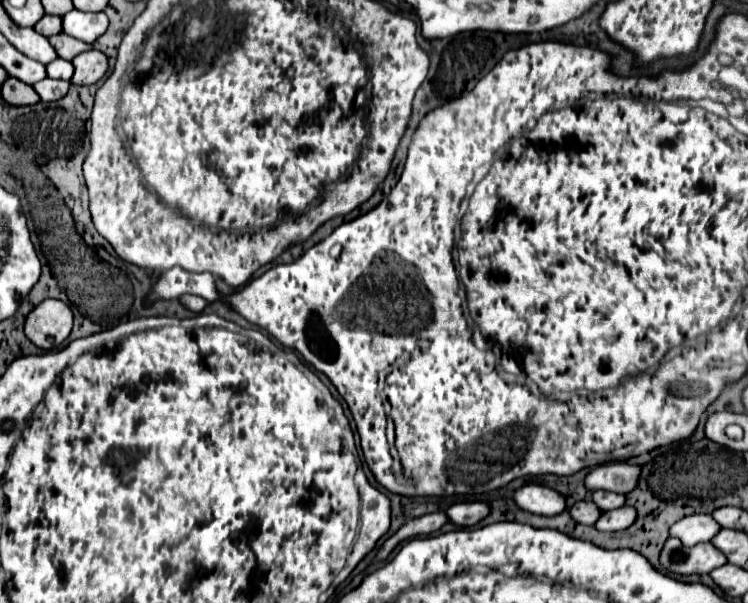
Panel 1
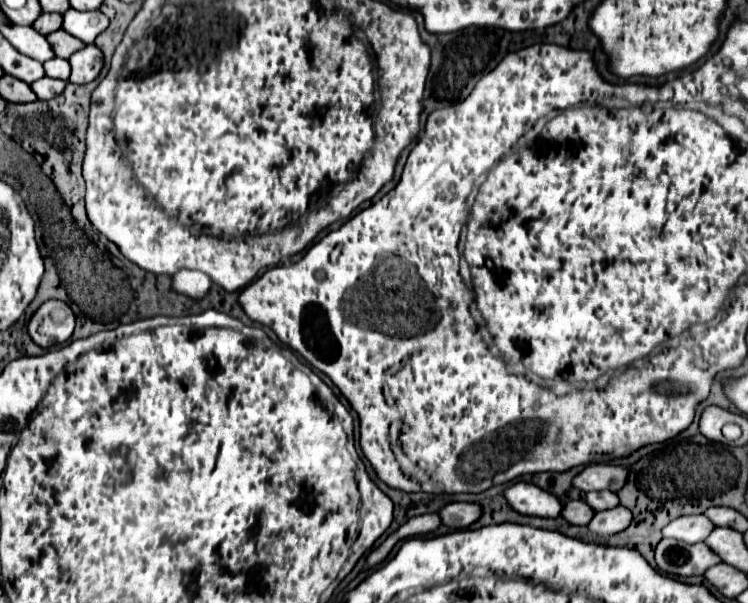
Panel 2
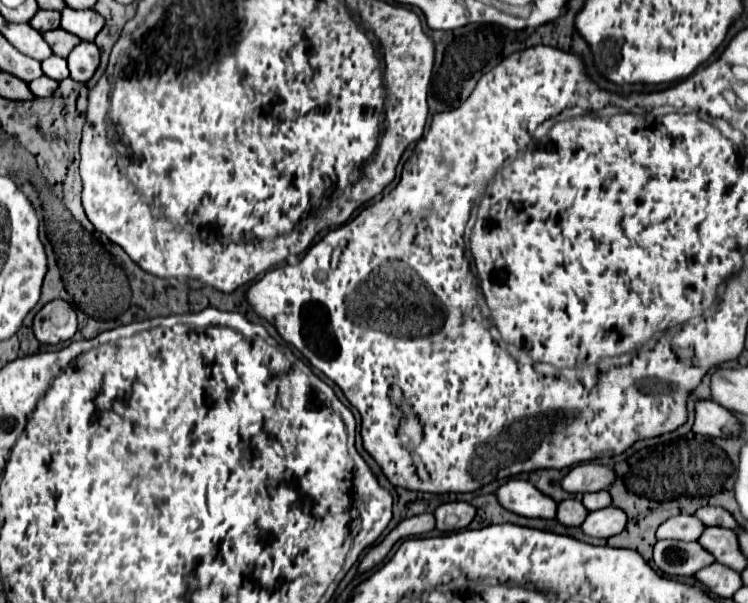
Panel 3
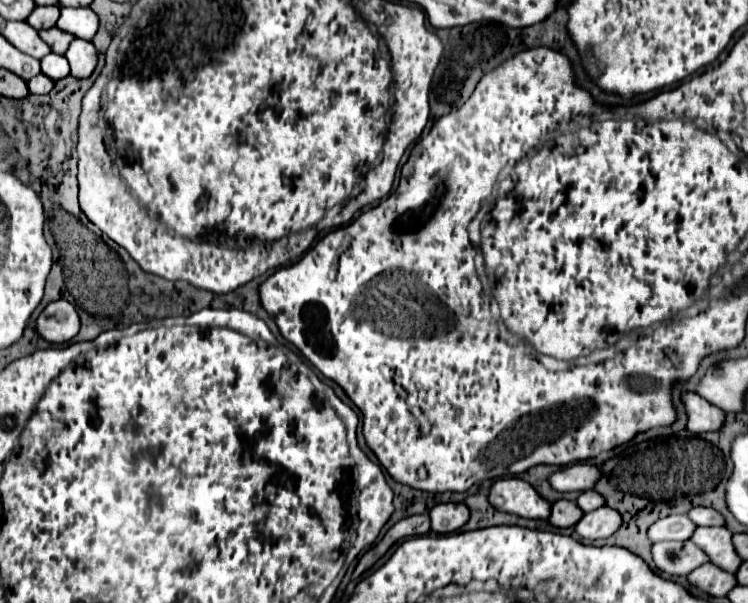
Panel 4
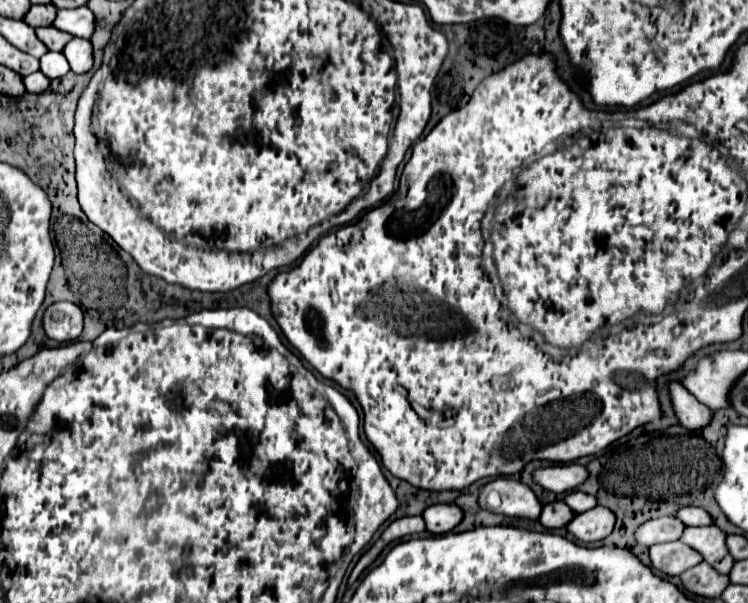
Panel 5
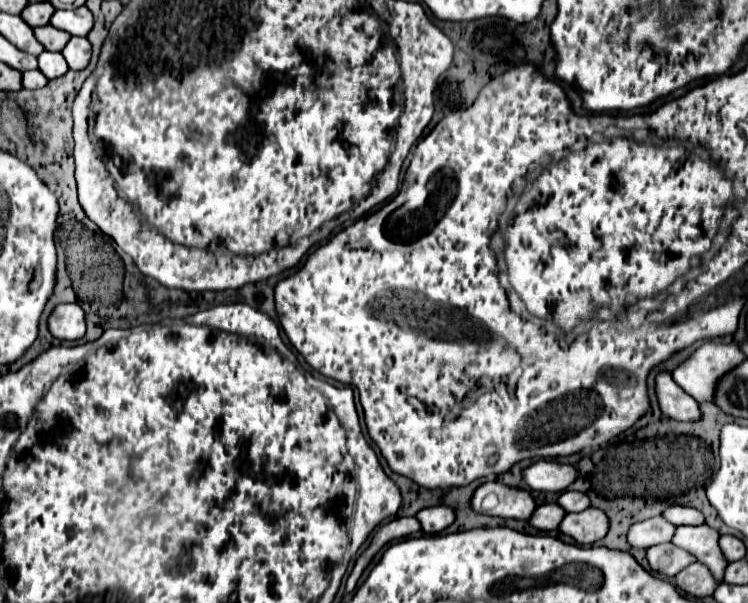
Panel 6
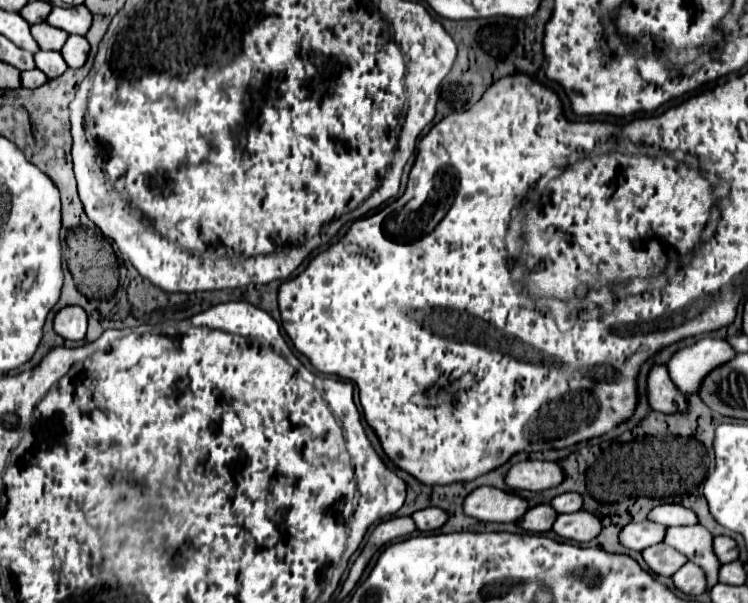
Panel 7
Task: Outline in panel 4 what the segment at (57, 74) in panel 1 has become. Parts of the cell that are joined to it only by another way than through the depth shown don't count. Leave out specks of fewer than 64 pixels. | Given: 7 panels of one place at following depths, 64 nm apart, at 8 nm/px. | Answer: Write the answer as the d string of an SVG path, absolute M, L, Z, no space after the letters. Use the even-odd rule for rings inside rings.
M50 52L40 62L42 62L42 74L48 74L48 78L52 78L52 80L60 80L60 78L70 74L68 60L64 56L60 56L60 54Z

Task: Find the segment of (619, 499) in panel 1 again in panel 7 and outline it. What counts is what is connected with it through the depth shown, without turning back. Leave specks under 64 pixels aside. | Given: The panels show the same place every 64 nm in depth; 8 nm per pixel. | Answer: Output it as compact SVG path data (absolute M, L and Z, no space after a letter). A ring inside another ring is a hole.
M568 492L568 494L560 494L556 498L550 500L550 506L562 514L562 512L578 512L582 508L582 496L576 492Z

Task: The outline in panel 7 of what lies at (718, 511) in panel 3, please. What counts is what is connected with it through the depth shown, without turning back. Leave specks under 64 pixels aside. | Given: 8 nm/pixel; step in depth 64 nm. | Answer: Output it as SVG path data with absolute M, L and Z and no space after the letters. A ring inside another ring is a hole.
M660 504L652 508L652 512L648 514L648 520L666 524L666 526L690 526L698 522L696 514L688 508L682 508L680 504Z

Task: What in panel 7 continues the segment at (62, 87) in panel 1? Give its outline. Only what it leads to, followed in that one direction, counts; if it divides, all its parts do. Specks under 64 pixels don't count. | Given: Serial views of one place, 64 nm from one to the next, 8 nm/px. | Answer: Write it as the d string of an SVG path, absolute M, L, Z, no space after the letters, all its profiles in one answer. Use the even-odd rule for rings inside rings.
M34 68L34 70L22 72L22 74L20 74L20 80L22 80L22 86L24 86L24 88L38 88L38 86L42 86L48 78L46 78L44 72L40 72L38 68Z

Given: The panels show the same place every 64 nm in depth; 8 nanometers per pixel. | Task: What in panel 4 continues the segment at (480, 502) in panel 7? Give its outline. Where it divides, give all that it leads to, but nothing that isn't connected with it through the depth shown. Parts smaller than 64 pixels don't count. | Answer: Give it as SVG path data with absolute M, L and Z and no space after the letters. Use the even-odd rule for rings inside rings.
M520 478L496 480L490 488L490 494L502 498L500 504L502 512L534 520L544 520L550 514L550 502L540 498L536 490L528 482L522 482Z

